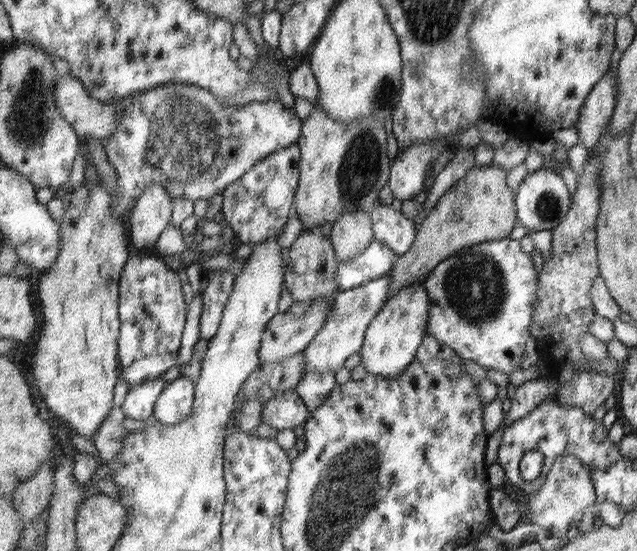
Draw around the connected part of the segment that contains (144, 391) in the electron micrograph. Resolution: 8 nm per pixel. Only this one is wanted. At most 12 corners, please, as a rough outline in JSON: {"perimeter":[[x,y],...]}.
{"perimeter":[[164,379],[130,386],[122,403],[132,419],[151,420]]}

